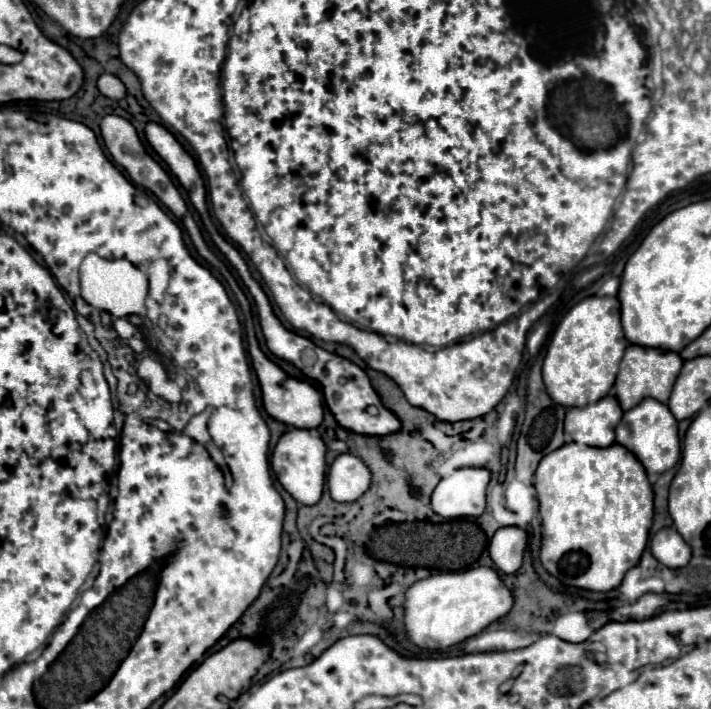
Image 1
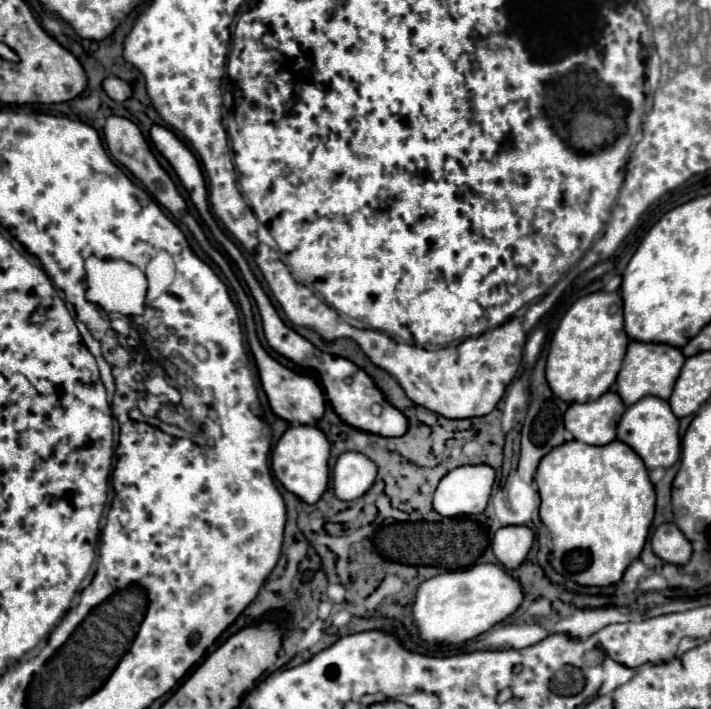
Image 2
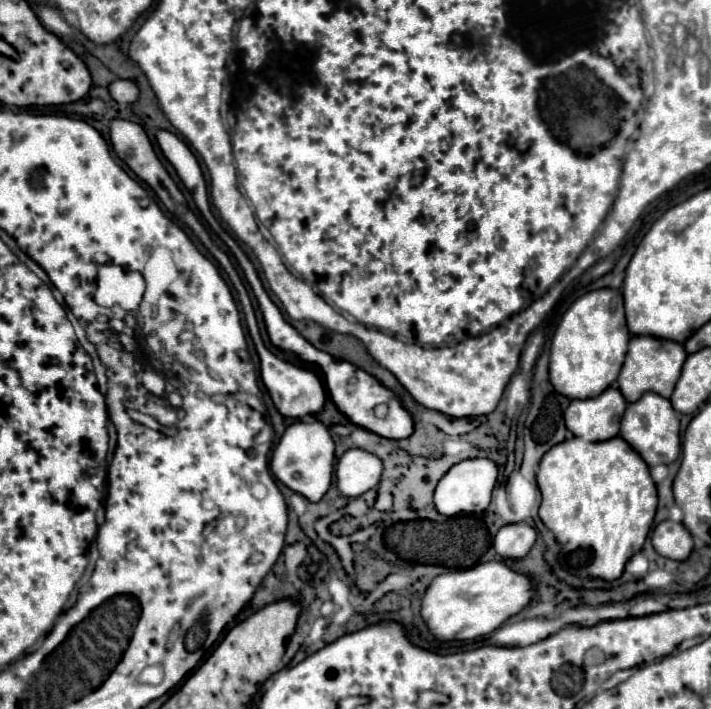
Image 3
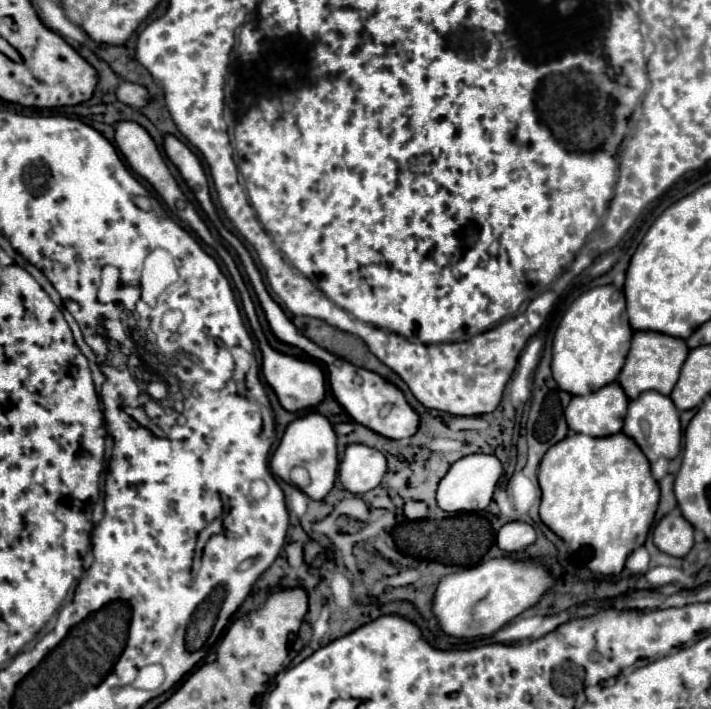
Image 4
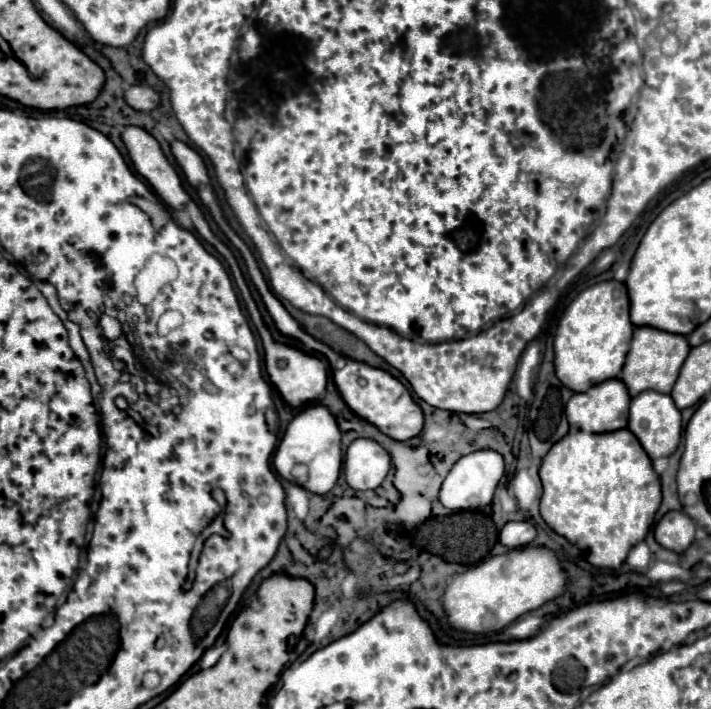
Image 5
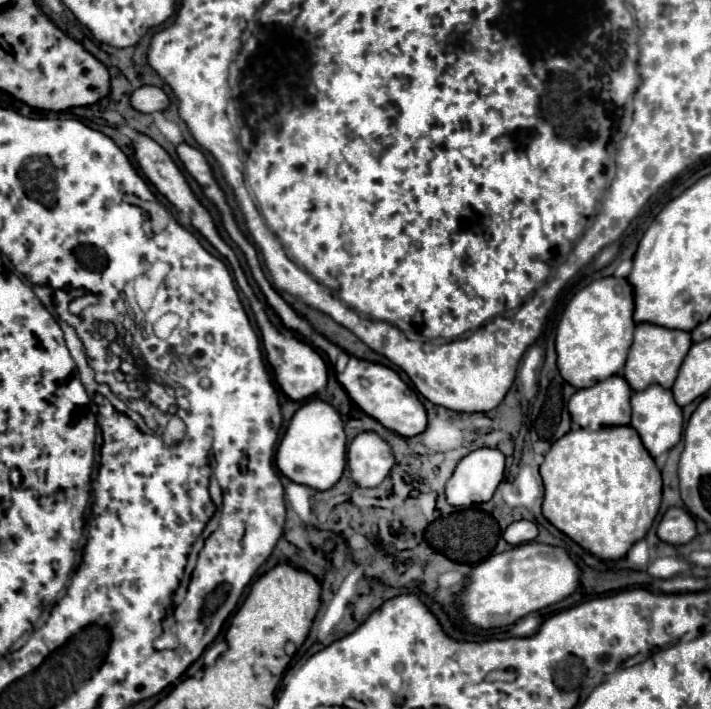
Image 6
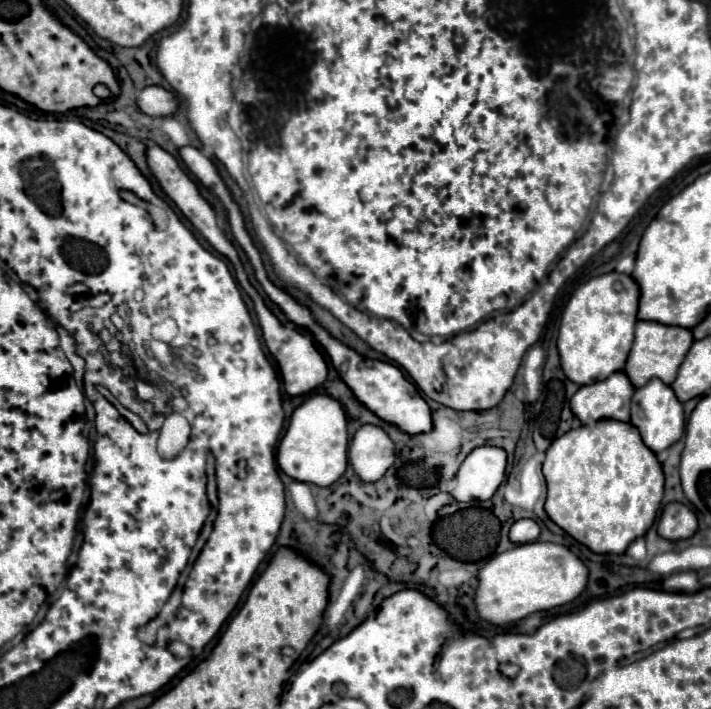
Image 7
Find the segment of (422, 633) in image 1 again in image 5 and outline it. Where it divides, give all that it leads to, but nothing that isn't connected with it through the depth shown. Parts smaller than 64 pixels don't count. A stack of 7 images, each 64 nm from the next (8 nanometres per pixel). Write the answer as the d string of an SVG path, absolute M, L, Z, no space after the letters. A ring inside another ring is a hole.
M522 548L510 550L500 556L492 556L454 576L454 580L446 586L440 602L452 628L472 634L486 634L502 630L518 616L540 608L548 600L560 596L566 590L564 584L566 572L562 570L552 550Z

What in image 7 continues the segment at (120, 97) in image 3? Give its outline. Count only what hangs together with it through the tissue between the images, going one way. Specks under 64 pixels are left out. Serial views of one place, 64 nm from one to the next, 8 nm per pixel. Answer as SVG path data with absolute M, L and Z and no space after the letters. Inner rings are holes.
M146 86L140 92L136 104L148 116L168 116L178 106L174 94L168 92L168 90L164 90L162 86Z

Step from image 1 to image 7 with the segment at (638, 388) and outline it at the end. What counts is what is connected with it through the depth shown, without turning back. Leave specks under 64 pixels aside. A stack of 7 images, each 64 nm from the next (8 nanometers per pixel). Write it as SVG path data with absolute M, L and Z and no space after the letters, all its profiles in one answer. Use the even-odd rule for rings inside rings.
M638 322L636 324L636 338L624 368L624 374L632 380L634 388L640 388L644 384L648 384L648 380L658 378L664 384L672 384L676 380L678 368L686 356L686 352L690 350L694 338L692 332L686 328L678 328L678 326L666 326L666 324L658 324L658 322Z

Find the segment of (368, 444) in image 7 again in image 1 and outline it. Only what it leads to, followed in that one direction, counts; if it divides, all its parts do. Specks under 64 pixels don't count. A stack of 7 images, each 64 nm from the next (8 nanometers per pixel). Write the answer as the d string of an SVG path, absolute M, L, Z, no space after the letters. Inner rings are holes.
M340 454L326 476L326 484L332 500L336 502L354 502L358 500L370 486L370 470L368 466L352 454Z

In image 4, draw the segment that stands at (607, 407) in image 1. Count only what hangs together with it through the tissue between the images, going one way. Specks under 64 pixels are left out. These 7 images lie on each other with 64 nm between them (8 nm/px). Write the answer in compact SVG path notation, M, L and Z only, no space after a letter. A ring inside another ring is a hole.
M612 382L588 396L572 396L564 416L568 428L592 438L612 436L622 430L628 398L624 390Z

